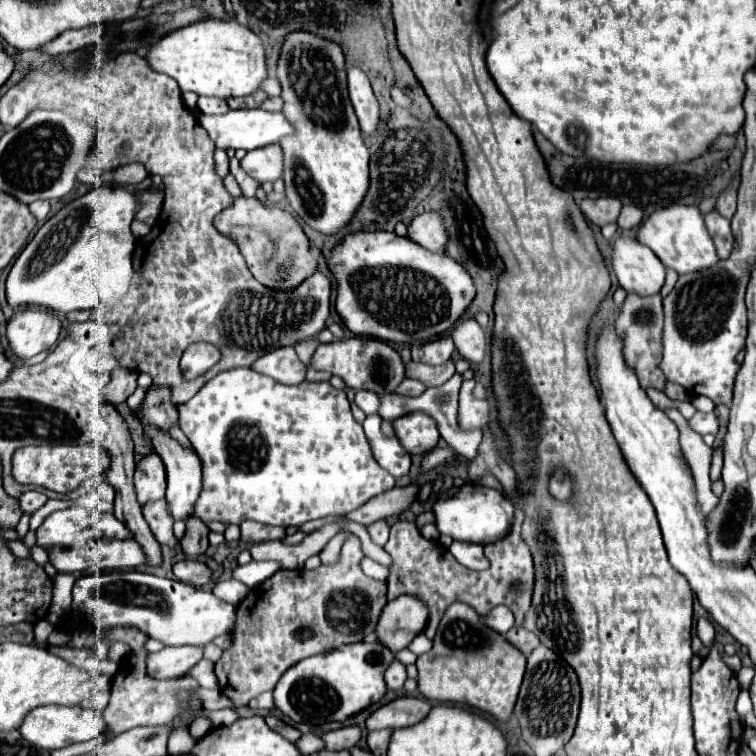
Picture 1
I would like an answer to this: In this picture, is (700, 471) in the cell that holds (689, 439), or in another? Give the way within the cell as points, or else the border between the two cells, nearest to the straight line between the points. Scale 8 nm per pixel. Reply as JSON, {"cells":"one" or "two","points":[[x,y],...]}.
{"cells":"one","points":[[697,454]]}

